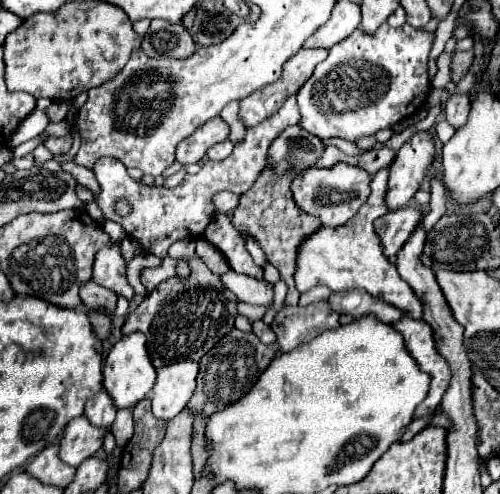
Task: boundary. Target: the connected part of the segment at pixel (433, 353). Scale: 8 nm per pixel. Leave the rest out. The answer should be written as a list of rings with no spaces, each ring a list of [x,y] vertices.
[[[406,317],[406,319],[392,323],[392,327],[404,335],[406,347],[408,347],[410,355],[418,361],[420,369],[432,375],[428,397],[424,399],[424,403],[420,403],[416,407],[414,417],[432,415],[436,411],[436,407],[440,405],[444,391],[448,391],[448,383],[452,379],[452,375],[448,371],[448,363],[444,363],[444,359],[440,359],[440,353],[436,351],[436,339],[432,339],[432,329],[428,327],[428,323],[424,323],[424,319]]]

